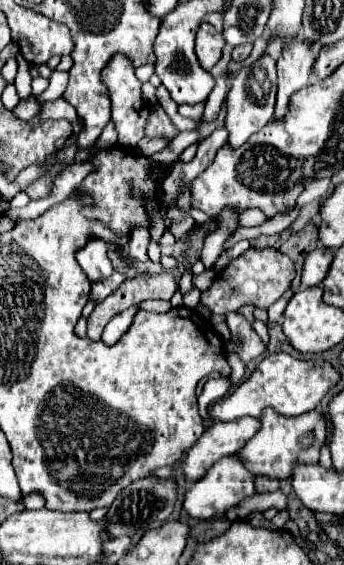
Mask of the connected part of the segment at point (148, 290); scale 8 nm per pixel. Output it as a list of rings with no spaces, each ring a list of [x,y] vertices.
[[[170,272],[160,274],[136,274],[128,278],[112,296],[104,298],[92,310],[88,318],[88,332],[90,340],[100,340],[104,326],[110,322],[112,316],[124,312],[126,308],[142,302],[142,300],[170,300],[172,294],[178,290],[178,284]]]

